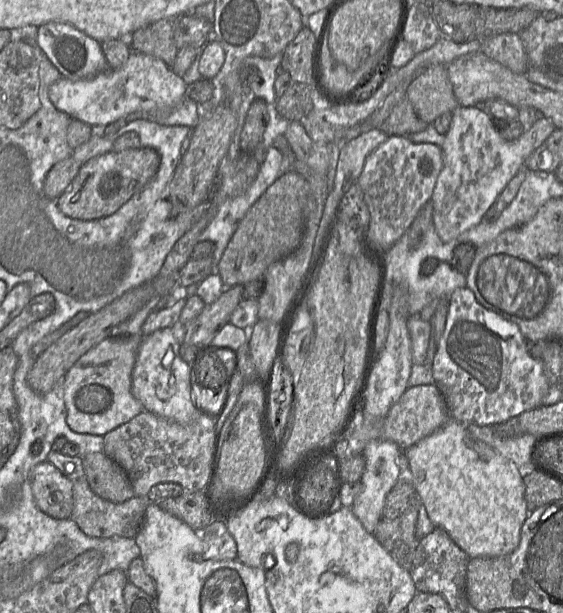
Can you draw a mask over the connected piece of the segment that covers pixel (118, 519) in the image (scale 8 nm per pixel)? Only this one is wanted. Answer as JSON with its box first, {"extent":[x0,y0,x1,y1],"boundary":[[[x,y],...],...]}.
{"extent":[47,451,151,539],"boundary":[[[51,451],[47,460],[56,466],[73,483],[73,510],[71,519],[76,522],[79,528],[90,537],[108,538],[120,536],[135,539],[138,534],[145,515],[147,506],[151,503],[147,498],[135,496],[122,503],[114,503],[98,496],[90,487],[82,459],[79,456],[68,456],[57,451]]]}

